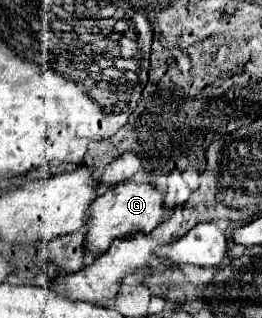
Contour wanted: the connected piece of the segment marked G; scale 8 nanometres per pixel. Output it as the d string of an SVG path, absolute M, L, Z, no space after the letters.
M124 180L120 184L108 186L102 196L90 204L90 220L86 226L86 250L100 256L108 250L110 242L128 236L134 230L152 232L164 218L166 208L162 206L162 192L154 184L142 184L136 180Z

